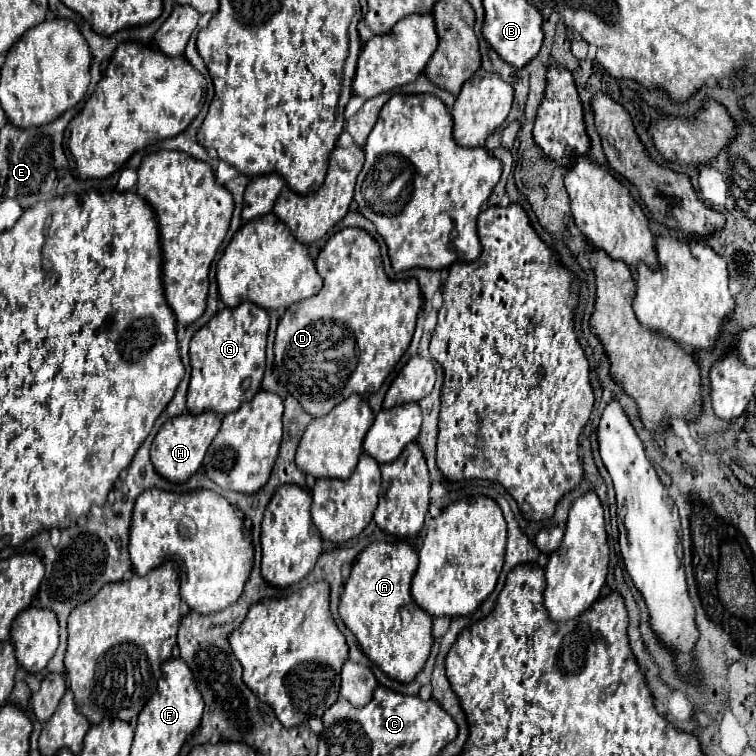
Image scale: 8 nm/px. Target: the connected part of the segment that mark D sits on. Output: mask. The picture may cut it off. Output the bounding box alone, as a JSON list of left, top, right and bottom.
[275,228,421,416]

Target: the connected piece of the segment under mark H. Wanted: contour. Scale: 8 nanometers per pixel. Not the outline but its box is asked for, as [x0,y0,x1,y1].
[151,410,221,484]

